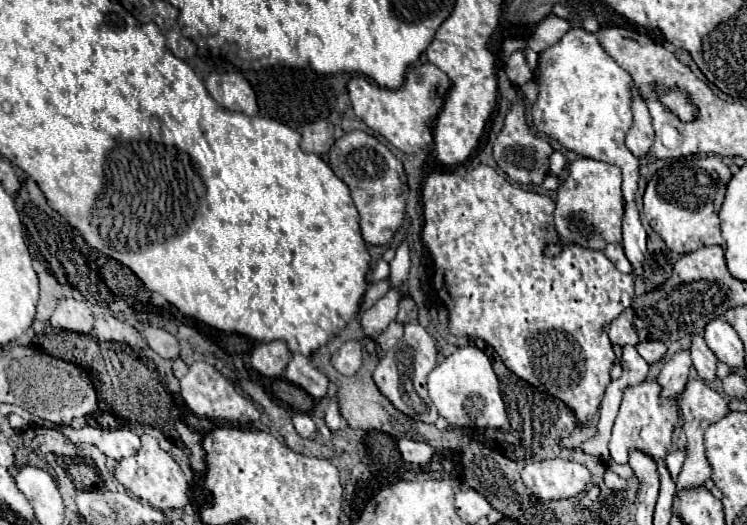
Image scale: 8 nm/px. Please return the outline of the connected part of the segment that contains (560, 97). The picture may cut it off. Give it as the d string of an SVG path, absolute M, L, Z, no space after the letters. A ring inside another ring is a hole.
M571 28L557 44L545 48L539 54L539 64L537 64L537 74L535 74L535 82L537 82L537 102L531 104L531 118L533 118L533 126L543 132L549 138L555 138L561 148L571 150L579 156L585 158L593 158L593 160L601 160L607 164L615 164L621 168L623 172L623 196L625 196L625 214L623 214L623 250L629 258L629 262L633 264L635 274L643 274L643 254L645 254L645 244L647 244L647 234L641 226L639 220L639 210L635 204L635 196L637 196L637 186L639 186L639 160L627 150L625 146L625 134L633 124L633 114L631 114L631 102L635 96L641 96L637 84L633 82L631 74L627 70L623 70L599 44L599 36L593 32L587 32L583 28Z

